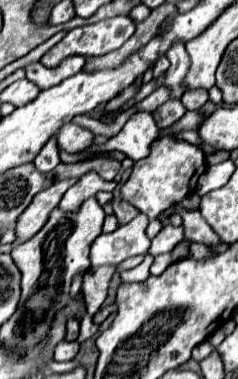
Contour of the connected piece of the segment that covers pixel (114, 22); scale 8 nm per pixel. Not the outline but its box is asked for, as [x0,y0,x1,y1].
[40,16,136,68]

